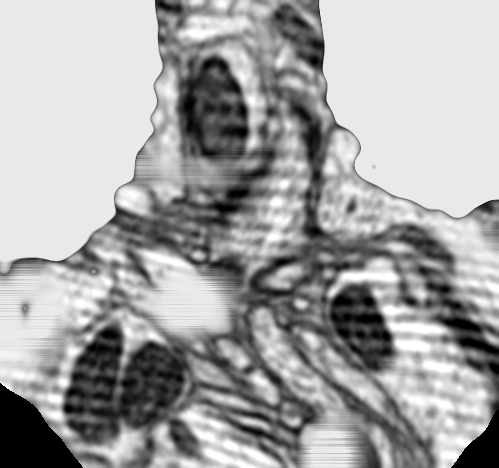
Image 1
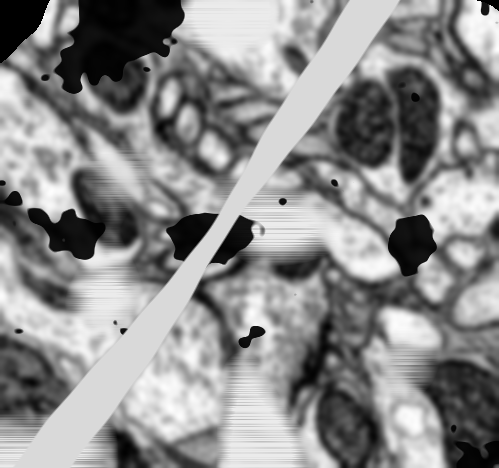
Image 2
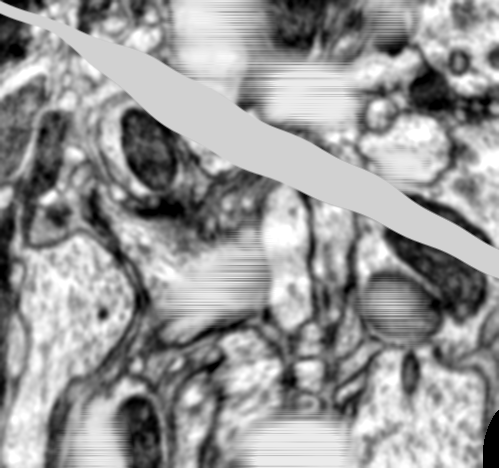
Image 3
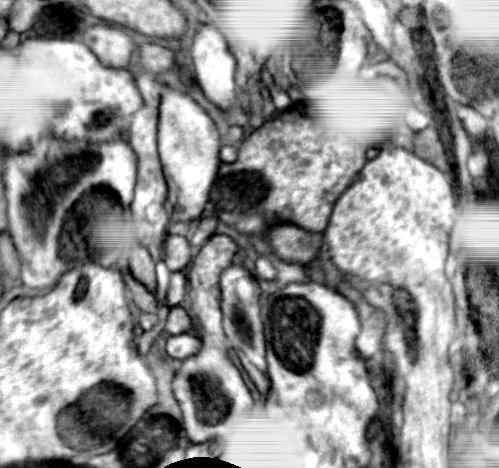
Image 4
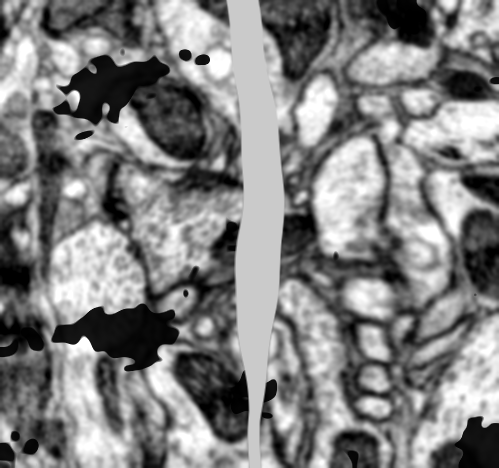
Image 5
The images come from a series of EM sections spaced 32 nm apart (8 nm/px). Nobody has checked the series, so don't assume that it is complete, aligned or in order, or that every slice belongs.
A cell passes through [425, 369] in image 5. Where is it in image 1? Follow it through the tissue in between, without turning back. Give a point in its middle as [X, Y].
[247, 422]

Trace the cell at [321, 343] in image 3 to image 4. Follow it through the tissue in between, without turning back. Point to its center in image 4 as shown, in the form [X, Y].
[178, 251]

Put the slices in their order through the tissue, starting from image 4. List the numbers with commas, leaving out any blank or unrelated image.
4, 5, 2, 1, 3

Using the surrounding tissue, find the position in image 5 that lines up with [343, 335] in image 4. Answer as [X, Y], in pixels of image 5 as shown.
[171, 400]

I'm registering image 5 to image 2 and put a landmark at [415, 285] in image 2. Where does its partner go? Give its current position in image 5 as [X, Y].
[359, 119]

